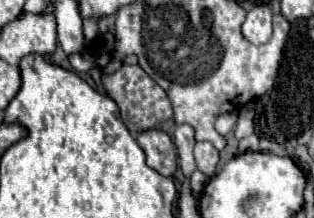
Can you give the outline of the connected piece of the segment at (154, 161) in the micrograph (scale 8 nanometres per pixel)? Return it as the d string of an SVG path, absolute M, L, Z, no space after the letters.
M144 131L138 135L138 145L146 155L146 163L160 175L174 175L176 149L164 131Z

